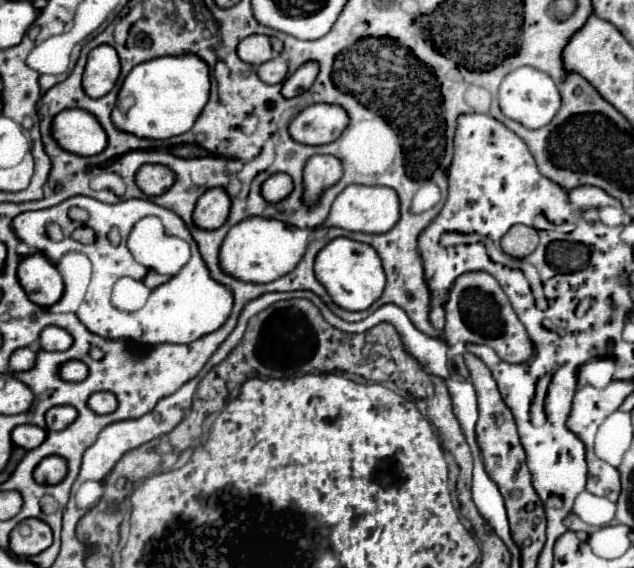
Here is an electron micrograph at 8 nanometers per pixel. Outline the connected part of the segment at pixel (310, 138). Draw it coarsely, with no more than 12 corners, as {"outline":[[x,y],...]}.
{"outline":[[316,103],[290,123],[304,145],[326,145],[348,125],[342,105]]}

